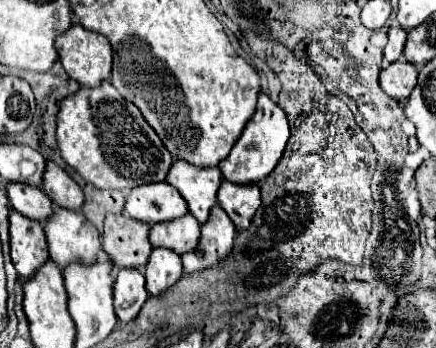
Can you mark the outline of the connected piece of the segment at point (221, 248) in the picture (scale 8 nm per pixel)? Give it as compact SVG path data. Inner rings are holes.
M218 204L212 206L206 224L202 224L202 236L198 240L198 246L192 252L182 254L184 272L194 274L224 260L230 254L234 236L236 226L232 224L232 220Z

